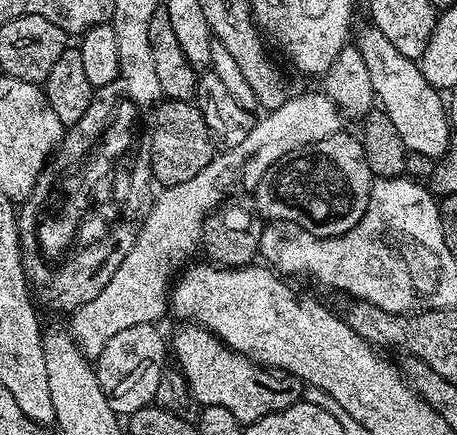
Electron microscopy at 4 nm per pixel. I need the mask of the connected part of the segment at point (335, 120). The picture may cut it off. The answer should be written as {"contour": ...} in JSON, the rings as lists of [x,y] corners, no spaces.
{"contour":[[[321,90],[305,92],[302,96],[290,95],[283,106],[270,108],[264,115],[262,120],[260,117],[254,123],[251,134],[247,134],[239,146],[214,155],[213,161],[203,166],[195,178],[187,178],[187,182],[179,182],[170,188],[162,187],[156,193],[135,238],[135,246],[127,250],[127,258],[119,262],[119,270],[111,274],[111,282],[107,282],[91,302],[76,308],[68,317],[67,331],[73,343],[91,362],[96,362],[99,354],[103,354],[103,346],[107,346],[115,334],[131,330],[131,326],[156,325],[157,319],[167,312],[171,285],[178,273],[194,259],[193,251],[196,253],[201,243],[203,222],[226,203],[228,196],[225,195],[244,178],[248,164],[253,164],[254,177],[260,178],[270,166],[279,162],[279,158],[343,128],[342,113]]]}

